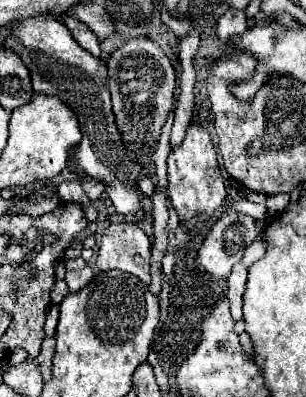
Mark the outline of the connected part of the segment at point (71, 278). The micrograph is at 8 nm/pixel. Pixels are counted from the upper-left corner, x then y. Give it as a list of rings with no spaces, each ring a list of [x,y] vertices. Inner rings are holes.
[[[85,266],[85,268],[83,268],[83,270],[79,270],[79,272],[67,272],[65,282],[69,284],[71,292],[77,292],[77,290],[85,288],[85,286],[89,284],[89,280],[91,280],[91,278],[93,278],[93,270],[91,270],[89,266]]]

